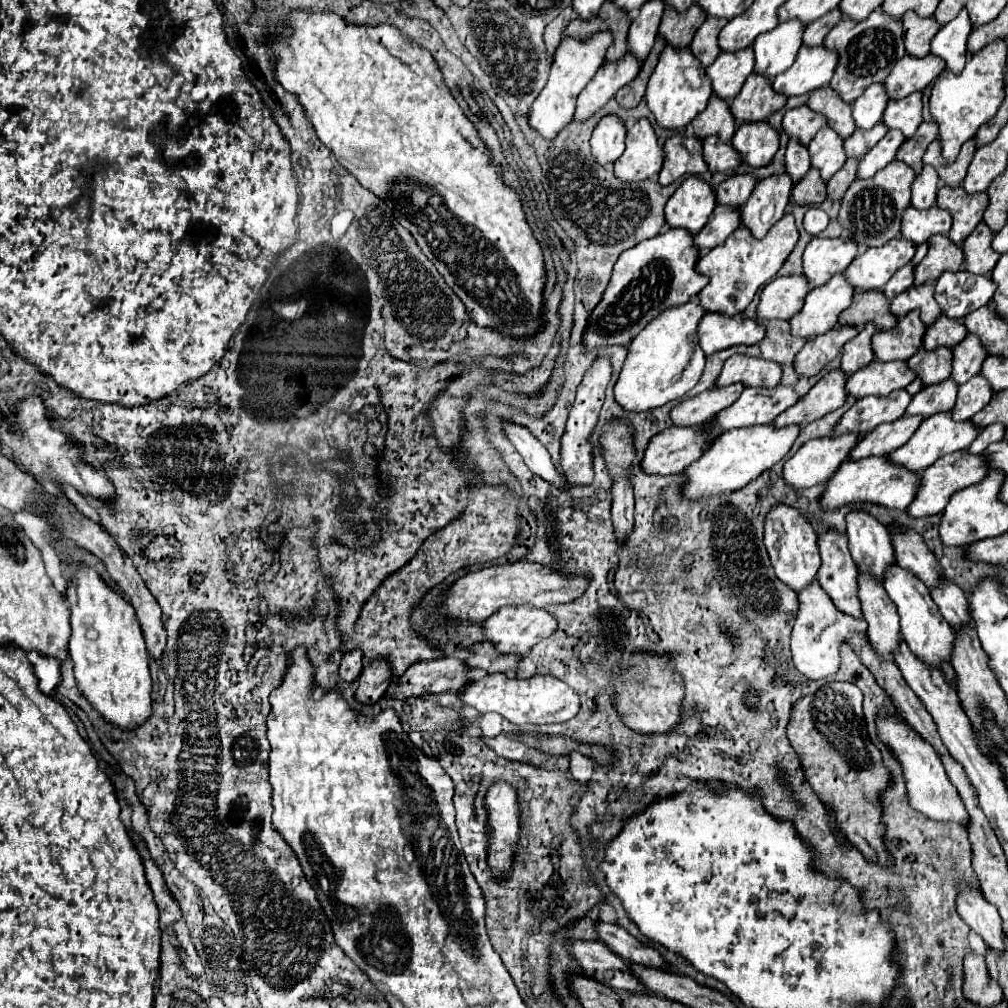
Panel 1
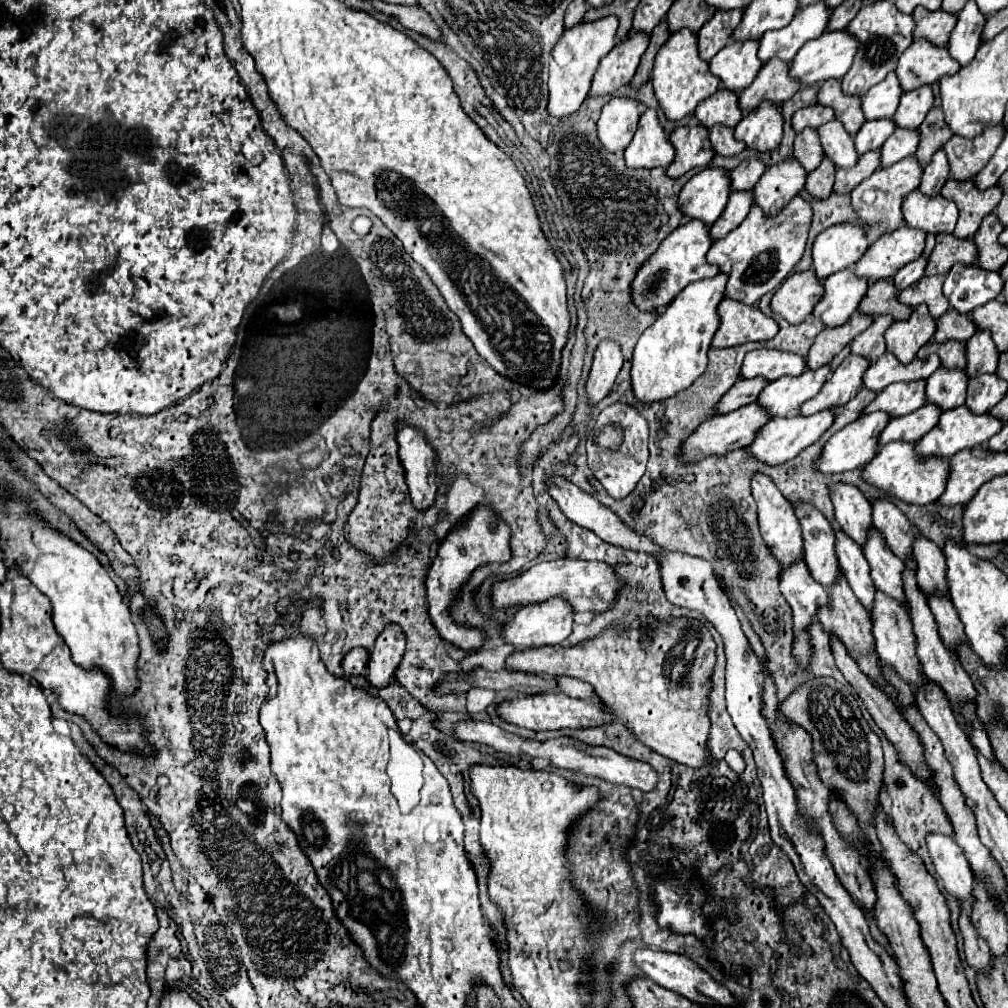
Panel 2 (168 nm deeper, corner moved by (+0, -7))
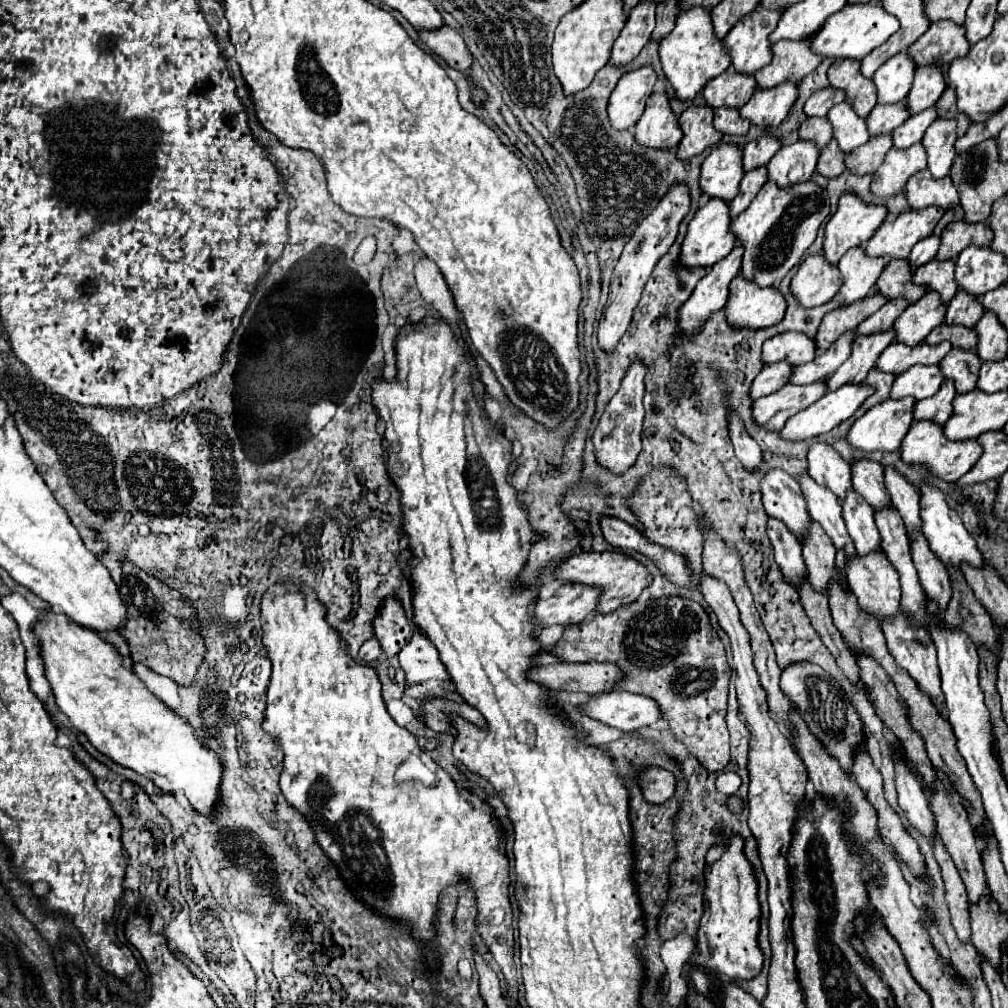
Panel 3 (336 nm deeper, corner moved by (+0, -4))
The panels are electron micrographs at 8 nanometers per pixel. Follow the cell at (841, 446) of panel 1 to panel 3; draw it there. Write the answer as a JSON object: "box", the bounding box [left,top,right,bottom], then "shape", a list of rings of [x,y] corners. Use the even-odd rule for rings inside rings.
{"box":[848,397,914,451],"shape":[[[914,397],[886,399],[866,411],[848,431],[848,441],[864,451],[898,451],[914,421]]]}

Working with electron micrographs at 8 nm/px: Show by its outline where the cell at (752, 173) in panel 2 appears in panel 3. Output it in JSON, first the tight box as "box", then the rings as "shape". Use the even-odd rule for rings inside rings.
{"box":[744,135,782,171],"shape":[[[762,135],[762,137],[746,143],[744,145],[744,171],[766,165],[780,147],[782,147],[782,141],[772,135]]]}

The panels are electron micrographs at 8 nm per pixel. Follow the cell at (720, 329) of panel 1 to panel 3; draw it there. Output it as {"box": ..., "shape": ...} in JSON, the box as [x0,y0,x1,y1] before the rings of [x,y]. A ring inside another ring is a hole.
{"box":[726,273,786,327],"shape":[[[738,273],[730,283],[726,317],[734,327],[770,327],[786,313],[786,299],[774,287],[760,287]]]}

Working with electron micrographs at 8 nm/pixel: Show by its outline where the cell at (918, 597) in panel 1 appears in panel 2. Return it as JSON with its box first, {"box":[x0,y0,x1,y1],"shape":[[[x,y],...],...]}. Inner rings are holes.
{"box":[862,530,910,610],"shape":[[[876,530],[874,534],[870,534],[870,542],[866,544],[866,548],[862,548],[862,552],[866,554],[866,560],[870,564],[876,588],[886,596],[890,596],[892,600],[896,600],[906,610],[910,610],[902,580],[906,566],[904,562],[898,562],[898,558],[894,558],[890,550],[886,550],[886,542],[882,542],[882,536],[878,536]]]}

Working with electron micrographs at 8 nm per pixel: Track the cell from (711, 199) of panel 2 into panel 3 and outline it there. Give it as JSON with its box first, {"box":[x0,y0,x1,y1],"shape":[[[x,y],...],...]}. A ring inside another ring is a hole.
{"box":[700,143,742,201],"shape":[[[720,143],[702,163],[700,187],[710,197],[732,201],[742,181],[742,149],[738,145]]]}

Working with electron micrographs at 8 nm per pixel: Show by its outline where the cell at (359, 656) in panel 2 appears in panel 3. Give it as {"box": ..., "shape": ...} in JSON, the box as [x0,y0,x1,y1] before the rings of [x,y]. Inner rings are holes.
{"box":[358,637,382,663],"shape":[[[376,637],[368,639],[368,641],[362,645],[360,653],[358,653],[360,661],[364,661],[364,663],[376,661],[376,659],[380,659],[380,655],[382,655],[382,649],[380,649],[380,643],[378,643],[378,639],[376,639]]]}

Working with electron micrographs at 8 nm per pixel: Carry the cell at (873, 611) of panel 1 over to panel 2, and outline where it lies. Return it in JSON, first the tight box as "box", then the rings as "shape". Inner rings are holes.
{"box":[838,530,878,610],"shape":[[[838,530],[838,562],[842,566],[842,572],[852,588],[852,592],[860,600],[860,604],[866,610],[872,610],[874,596],[878,590],[870,578],[870,566],[864,558],[860,546],[854,546],[854,542],[850,542],[850,538],[846,538],[846,534],[840,534],[840,530]]]}

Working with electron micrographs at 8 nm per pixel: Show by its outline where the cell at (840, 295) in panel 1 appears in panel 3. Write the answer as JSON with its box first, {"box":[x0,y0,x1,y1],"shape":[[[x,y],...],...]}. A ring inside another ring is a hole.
{"box":[838,247,884,305],"shape":[[[862,247],[848,249],[838,263],[838,269],[844,277],[844,285],[840,289],[840,293],[844,295],[844,305],[866,297],[874,289],[884,267],[884,257],[868,257]]]}

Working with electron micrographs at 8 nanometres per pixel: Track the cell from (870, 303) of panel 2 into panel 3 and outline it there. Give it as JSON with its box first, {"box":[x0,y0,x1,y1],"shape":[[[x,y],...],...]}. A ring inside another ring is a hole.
{"box":[876,259,926,303],"shape":[[[892,259],[884,267],[876,285],[878,285],[876,291],[886,295],[888,299],[902,297],[902,299],[908,299],[908,303],[918,301],[926,293],[924,285],[912,283],[912,267],[906,259]]]}

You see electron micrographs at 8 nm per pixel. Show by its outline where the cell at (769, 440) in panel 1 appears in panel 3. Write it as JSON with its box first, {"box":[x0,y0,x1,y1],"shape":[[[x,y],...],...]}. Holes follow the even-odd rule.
{"box":[780,383,874,441],"shape":[[[862,383],[844,385],[836,391],[830,391],[808,409],[790,417],[780,433],[784,433],[786,439],[794,439],[794,441],[824,435],[836,425],[840,425],[842,421],[846,421],[848,417],[852,417],[872,393],[874,387]]]}

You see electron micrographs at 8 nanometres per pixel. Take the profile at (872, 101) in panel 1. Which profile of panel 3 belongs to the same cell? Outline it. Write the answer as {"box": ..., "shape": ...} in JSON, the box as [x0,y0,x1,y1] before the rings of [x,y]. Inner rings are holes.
{"box":[872,51,914,103],"shape":[[[900,51],[900,55],[888,59],[872,77],[878,89],[878,103],[904,101],[912,87],[914,71],[914,59],[910,59],[906,51]]]}

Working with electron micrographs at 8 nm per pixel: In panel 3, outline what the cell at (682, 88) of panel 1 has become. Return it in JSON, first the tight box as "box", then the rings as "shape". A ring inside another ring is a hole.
{"box":[660,7,730,101],"shape":[[[702,7],[680,11],[676,27],[660,41],[660,61],[668,81],[672,83],[678,99],[682,101],[694,99],[696,93],[700,93],[712,77],[724,73],[730,65],[730,55],[728,49],[724,47],[724,41],[714,35],[710,11]]]}

